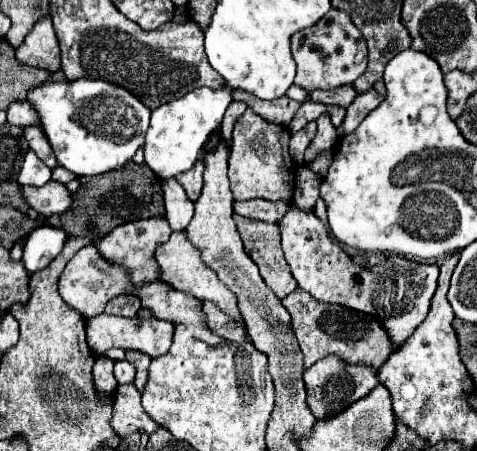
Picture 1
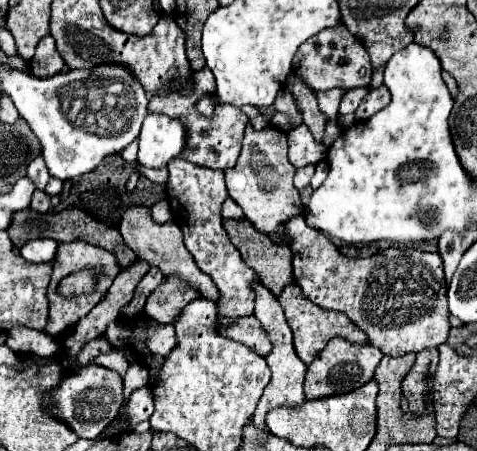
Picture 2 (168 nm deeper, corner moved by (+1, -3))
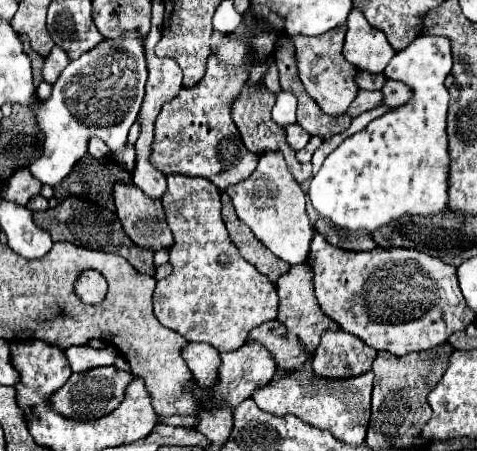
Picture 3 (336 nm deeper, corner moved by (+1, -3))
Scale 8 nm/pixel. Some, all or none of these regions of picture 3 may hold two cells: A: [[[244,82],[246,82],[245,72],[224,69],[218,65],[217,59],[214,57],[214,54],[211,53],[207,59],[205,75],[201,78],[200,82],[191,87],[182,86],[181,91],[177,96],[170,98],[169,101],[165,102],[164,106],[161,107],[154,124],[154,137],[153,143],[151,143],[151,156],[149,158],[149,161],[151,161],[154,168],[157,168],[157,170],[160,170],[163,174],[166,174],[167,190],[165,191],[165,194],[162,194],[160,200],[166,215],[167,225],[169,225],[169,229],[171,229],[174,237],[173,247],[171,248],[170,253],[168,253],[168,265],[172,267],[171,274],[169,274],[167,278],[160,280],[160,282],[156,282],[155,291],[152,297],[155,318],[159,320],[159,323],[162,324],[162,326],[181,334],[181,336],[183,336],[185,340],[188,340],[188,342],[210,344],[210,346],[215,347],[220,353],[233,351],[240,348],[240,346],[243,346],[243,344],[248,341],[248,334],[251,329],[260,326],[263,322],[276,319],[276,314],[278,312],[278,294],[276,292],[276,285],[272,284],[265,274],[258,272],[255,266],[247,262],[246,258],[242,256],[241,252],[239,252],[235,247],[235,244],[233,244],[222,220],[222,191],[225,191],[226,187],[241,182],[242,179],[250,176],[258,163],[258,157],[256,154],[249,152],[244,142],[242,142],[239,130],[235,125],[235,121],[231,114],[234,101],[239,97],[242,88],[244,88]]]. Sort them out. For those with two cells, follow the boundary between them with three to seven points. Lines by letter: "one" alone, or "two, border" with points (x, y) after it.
A: two, border (166, 175), (172, 172), (179, 172), (189, 176), (206, 177), (222, 190)

